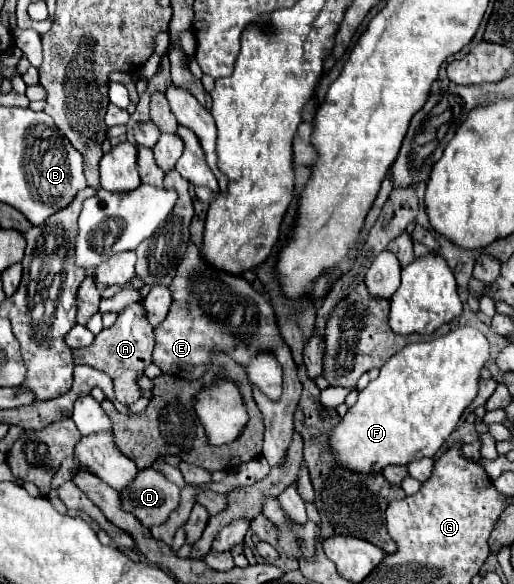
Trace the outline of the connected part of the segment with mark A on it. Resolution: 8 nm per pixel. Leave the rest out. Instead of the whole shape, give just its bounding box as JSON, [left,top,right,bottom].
[73,303,155,405]

